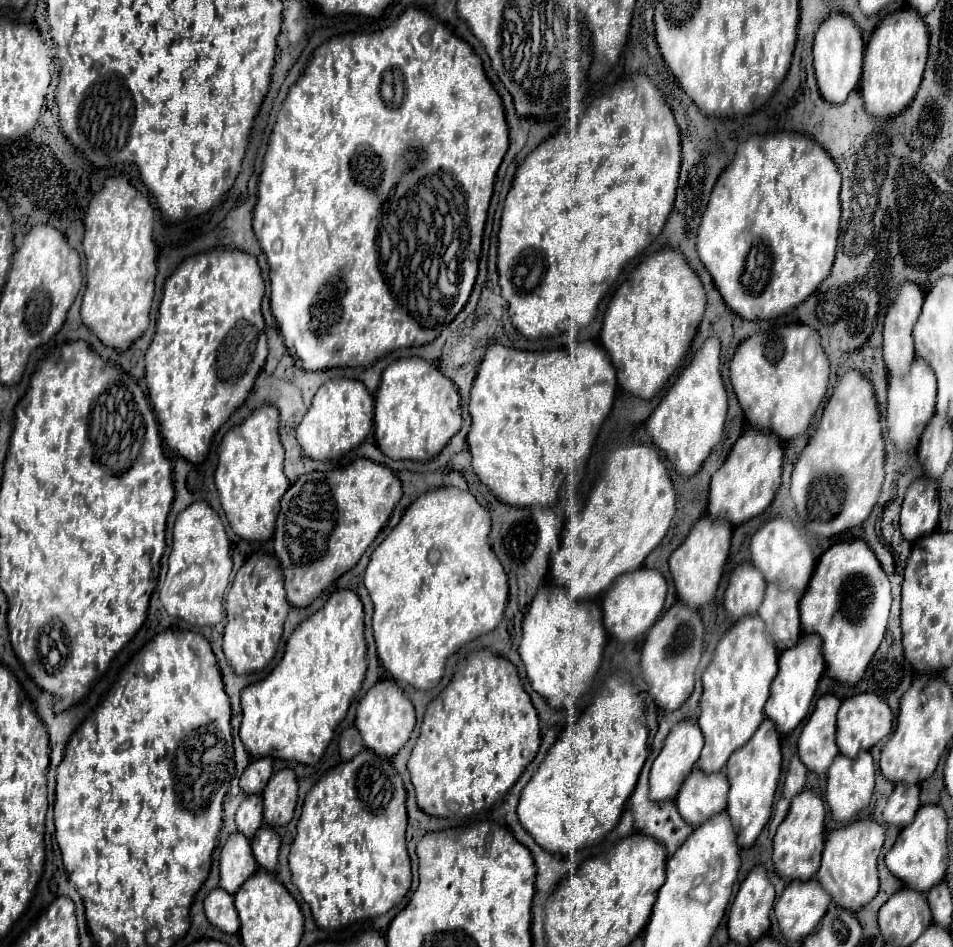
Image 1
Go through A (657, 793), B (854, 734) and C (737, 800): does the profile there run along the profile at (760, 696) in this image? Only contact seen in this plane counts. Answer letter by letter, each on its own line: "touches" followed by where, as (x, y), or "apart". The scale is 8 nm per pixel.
A: touches (703, 739)
B: apart
C: touches (744, 743)

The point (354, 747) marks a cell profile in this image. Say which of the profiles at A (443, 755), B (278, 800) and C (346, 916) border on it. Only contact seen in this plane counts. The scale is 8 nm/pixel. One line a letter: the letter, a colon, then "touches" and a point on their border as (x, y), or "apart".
A: apart
B: apart
C: touches (354, 755)

